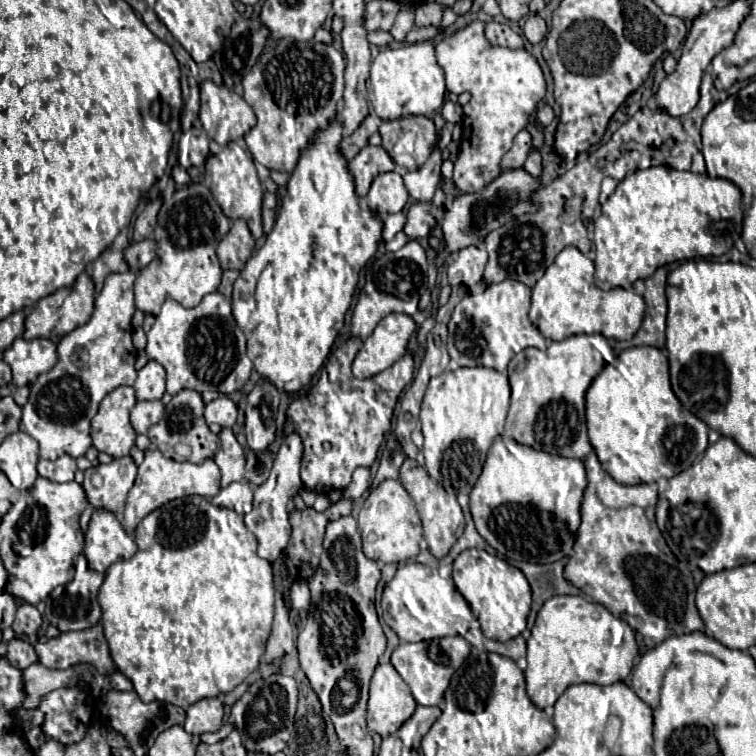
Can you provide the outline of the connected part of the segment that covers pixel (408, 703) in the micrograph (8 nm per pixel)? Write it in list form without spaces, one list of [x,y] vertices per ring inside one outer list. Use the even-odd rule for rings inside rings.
[[[381,663],[375,669],[375,675],[371,679],[371,689],[369,689],[369,705],[367,705],[367,725],[371,731],[379,733],[381,737],[387,737],[395,733],[415,711],[417,703],[413,695],[409,695],[409,687],[401,683],[401,675],[393,671],[391,663]]]

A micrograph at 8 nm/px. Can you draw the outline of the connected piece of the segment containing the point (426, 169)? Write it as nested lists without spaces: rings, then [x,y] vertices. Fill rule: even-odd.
[[[435,147],[433,153],[429,155],[429,159],[425,161],[425,165],[421,165],[417,171],[403,173],[405,187],[415,201],[431,201],[433,199],[433,193],[435,193],[439,177],[441,177],[441,163],[443,163],[441,151],[439,151],[439,147]]]

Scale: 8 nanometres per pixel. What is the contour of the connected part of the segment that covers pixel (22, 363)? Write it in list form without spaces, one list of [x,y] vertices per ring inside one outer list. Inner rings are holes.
[[[15,339],[3,353],[3,361],[13,369],[13,383],[17,387],[31,385],[41,373],[57,363],[55,345],[49,339]]]

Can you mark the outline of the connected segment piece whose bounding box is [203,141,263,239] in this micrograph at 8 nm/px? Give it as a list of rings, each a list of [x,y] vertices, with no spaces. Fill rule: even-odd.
[[[231,141],[221,149],[221,153],[209,155],[209,159],[205,163],[203,183],[205,183],[205,187],[209,187],[213,191],[213,197],[217,199],[217,203],[221,205],[221,209],[225,211],[227,217],[231,217],[231,215],[233,217],[245,217],[249,223],[251,235],[255,239],[263,237],[263,223],[261,223],[263,187],[259,183],[255,163],[253,163],[253,157],[249,155],[249,151],[245,151],[235,141]]]

